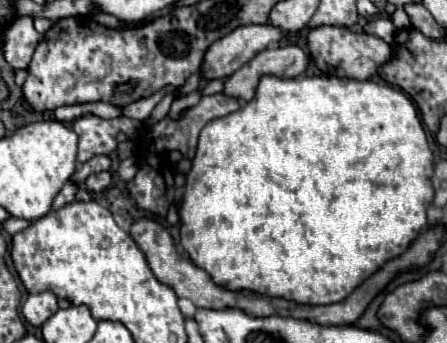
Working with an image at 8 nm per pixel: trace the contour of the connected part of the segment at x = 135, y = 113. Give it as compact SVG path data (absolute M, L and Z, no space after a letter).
M163 87L161 91L157 91L153 97L145 99L145 101L129 103L129 105L123 109L123 115L125 115L125 117L131 117L131 119L145 121L145 117L149 117L149 113L153 111L153 107L155 107L167 93L173 93L173 91L175 91L175 87Z

